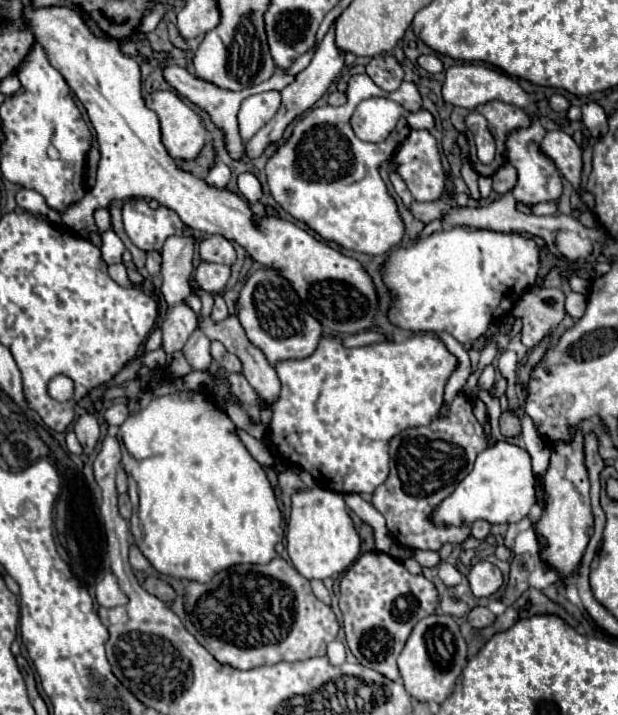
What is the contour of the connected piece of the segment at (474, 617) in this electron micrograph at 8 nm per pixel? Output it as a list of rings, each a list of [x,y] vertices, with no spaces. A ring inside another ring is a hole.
[[[476,606],[476,608],[472,608],[470,612],[468,612],[468,624],[472,626],[472,628],[484,628],[484,626],[490,626],[492,622],[494,622],[494,614],[488,610],[488,608],[482,608],[482,606]]]

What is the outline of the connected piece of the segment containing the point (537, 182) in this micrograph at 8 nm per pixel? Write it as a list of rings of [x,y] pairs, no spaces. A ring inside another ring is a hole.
[[[532,116],[532,124],[528,128],[518,128],[510,132],[510,136],[506,138],[506,158],[518,170],[518,182],[512,194],[518,202],[524,202],[528,206],[534,206],[538,202],[558,200],[562,194],[562,182],[558,176],[558,168],[554,168],[554,164],[550,164],[550,160],[546,160],[546,156],[538,152],[538,144],[542,142],[544,134],[546,134],[546,128],[542,126],[540,118]]]

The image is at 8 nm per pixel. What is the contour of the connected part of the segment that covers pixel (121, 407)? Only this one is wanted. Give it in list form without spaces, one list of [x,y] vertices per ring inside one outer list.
[[[114,404],[106,410],[104,418],[108,424],[114,424],[114,426],[120,426],[124,422],[124,418],[128,416],[128,406],[126,404]]]

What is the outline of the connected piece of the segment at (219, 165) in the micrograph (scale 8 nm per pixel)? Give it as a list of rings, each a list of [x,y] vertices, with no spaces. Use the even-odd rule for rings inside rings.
[[[218,160],[218,162],[210,168],[210,172],[208,172],[208,176],[206,176],[206,182],[212,184],[212,186],[218,186],[218,188],[224,188],[224,186],[228,184],[228,180],[230,180],[230,168],[228,168],[224,162]]]

